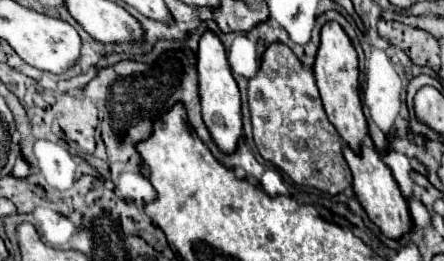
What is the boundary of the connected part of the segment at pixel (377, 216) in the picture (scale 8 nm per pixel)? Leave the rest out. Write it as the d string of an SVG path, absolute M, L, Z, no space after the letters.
M364 145L362 153L356 155L350 147L344 147L344 159L346 159L346 163L348 163L348 167L354 175L352 189L356 193L356 199L360 201L360 205L368 213L370 221L390 239L400 239L406 233L410 233L412 217L410 217L410 211L408 211L408 199L404 199L404 195L400 193L398 183L394 181L390 169L386 167L386 163L378 155L378 151L374 147Z

